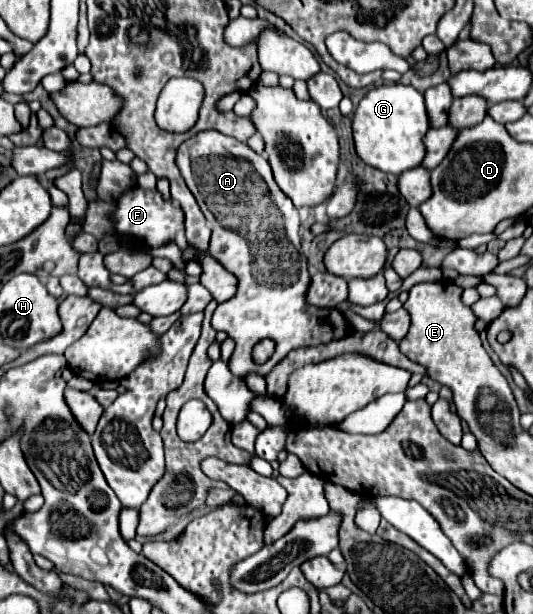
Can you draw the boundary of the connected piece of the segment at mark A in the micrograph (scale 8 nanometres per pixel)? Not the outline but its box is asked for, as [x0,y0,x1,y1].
[176,131,350,379]

